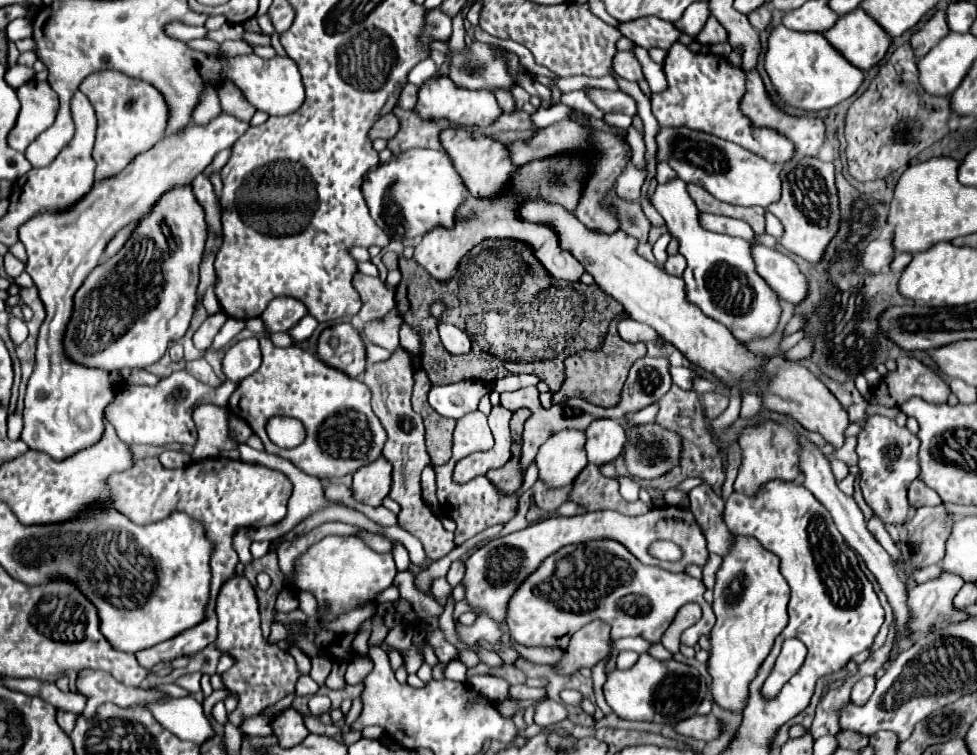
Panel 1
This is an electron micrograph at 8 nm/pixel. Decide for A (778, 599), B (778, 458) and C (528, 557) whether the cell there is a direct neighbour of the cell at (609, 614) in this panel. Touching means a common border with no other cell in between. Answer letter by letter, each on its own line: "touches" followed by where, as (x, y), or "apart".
A: touches (715, 619)
B: apart
C: touches (583, 542)

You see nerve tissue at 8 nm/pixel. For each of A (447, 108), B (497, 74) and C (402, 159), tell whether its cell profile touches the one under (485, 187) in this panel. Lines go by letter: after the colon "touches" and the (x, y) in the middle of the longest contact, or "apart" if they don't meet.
A: touches (468, 128)
B: apart
C: touches (456, 171)

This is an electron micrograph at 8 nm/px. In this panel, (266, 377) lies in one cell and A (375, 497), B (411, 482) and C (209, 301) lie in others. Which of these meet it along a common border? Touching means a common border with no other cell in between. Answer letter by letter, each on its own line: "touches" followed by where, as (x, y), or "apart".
A: touches (365, 465)
B: touches (375, 413)
C: apart

